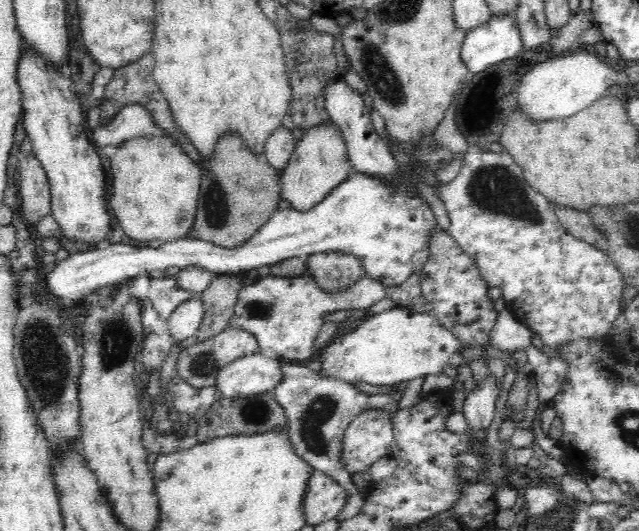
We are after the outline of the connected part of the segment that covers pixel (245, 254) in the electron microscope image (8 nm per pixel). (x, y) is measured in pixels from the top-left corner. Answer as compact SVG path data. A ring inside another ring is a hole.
M435 132L421 134L420 138L411 140L411 153L409 163L397 162L396 175L392 180L385 180L383 176L352 171L335 189L332 189L320 202L317 202L310 210L301 212L290 206L279 209L266 221L245 243L234 248L224 248L213 242L197 239L179 238L177 241L163 242L158 248L149 246L136 247L125 243L106 244L94 250L85 252L73 252L64 261L55 265L53 271L46 273L46 293L61 300L65 306L71 306L77 301L92 295L97 289L119 285L123 281L133 279L139 272L145 270L153 278L163 275L171 266L179 269L188 265L199 265L216 274L248 274L251 269L258 269L265 265L270 266L280 261L293 257L301 258L304 262L308 257L317 253L340 253L340 255L352 255L361 264L362 271L367 277L378 280L381 285L389 288L401 285L405 281L418 278L431 257L431 237L437 231L438 223L435 212L431 210L431 204L427 198L419 196L419 181L425 181L423 177L427 173L435 175L437 171L451 165L455 155L441 143L435 143Z

